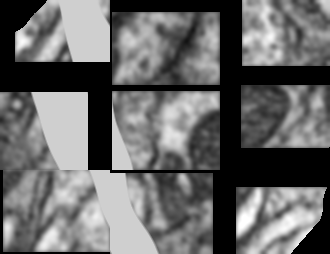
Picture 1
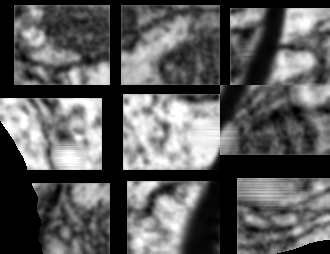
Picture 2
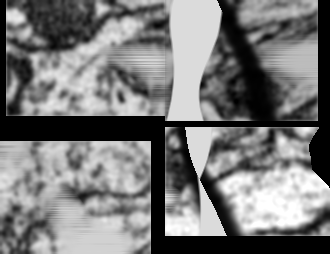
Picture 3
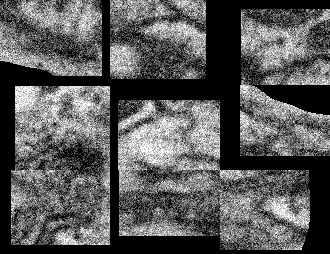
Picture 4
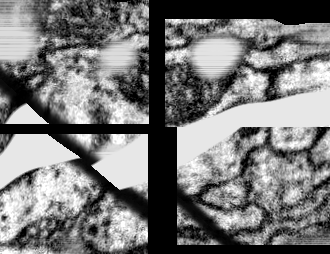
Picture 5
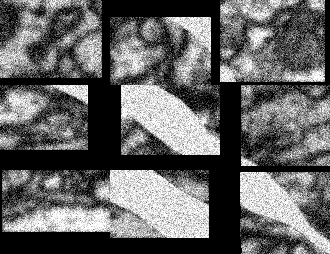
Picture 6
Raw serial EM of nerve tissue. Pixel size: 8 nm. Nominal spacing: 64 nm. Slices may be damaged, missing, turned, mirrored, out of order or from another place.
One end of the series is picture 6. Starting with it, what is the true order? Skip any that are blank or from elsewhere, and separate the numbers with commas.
6, 4, 1, 5, 3, 2

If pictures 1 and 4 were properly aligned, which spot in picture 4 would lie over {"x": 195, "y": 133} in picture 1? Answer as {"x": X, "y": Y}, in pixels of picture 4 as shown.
{"x": 277, "y": 26}

